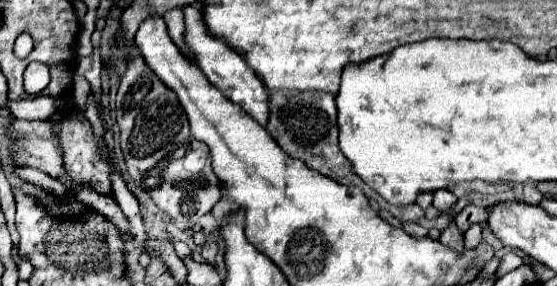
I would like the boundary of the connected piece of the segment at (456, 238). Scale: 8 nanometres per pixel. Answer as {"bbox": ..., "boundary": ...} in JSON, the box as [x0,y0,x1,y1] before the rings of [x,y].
{"bbox":[441,221,463,251],"boundary":[[[449,221],[449,227],[445,229],[445,231],[441,231],[441,241],[445,243],[445,245],[451,245],[451,247],[455,247],[455,249],[459,249],[461,251],[461,247],[463,247],[463,239],[461,239],[461,231],[457,229],[457,225],[455,225],[455,221]]]}

